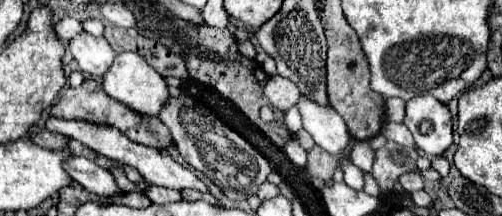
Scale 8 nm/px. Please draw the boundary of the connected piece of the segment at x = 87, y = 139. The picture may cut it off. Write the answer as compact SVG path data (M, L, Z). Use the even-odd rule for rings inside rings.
M47 119L47 129L55 131L55 133L63 133L69 139L77 139L83 145L87 145L89 149L93 149L95 153L101 153L109 159L117 159L125 165L135 167L141 177L143 177L143 187L151 187L151 185L159 185L159 187L169 187L169 189L193 189L193 191L209 191L207 185L187 167L183 167L181 163L177 163L173 157L169 157L165 151L157 151L139 143L133 143L131 139L127 139L119 129L115 127L101 127L95 123L85 123L85 121L65 121L65 119Z

